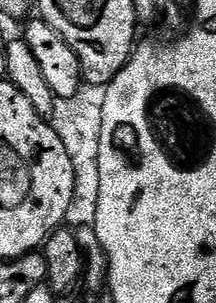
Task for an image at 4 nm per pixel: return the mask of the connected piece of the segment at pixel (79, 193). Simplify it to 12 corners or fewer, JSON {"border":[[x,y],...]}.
{"border":[[103,85],[57,97],[50,118],[74,167],[64,216],[77,231],[98,215]]}

